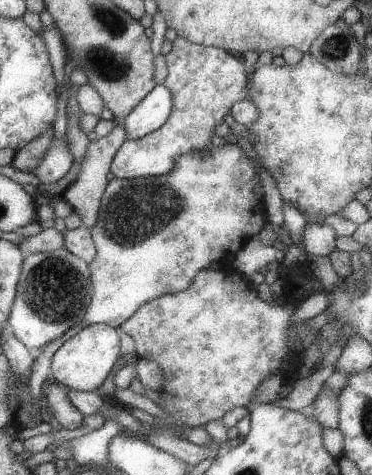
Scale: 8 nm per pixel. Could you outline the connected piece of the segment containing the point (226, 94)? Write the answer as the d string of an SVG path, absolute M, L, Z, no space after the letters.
M177 36L165 59L168 76L164 84L175 95L174 111L158 130L123 142L110 167L115 178L167 175L174 170L175 162L183 154L191 150L214 150L209 139L215 125L223 121L233 105L247 101L247 73L243 63L235 59L231 52L194 44Z

